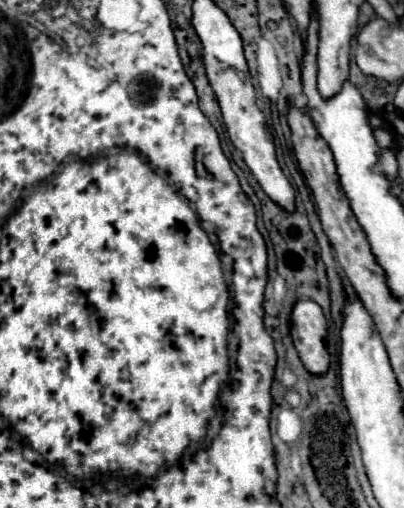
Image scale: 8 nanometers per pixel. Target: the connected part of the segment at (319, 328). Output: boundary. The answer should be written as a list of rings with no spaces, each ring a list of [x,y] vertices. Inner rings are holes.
[[[300,300],[292,310],[290,334],[304,368],[314,376],[324,376],[330,366],[330,354],[324,344],[328,324],[322,308],[312,300]]]

